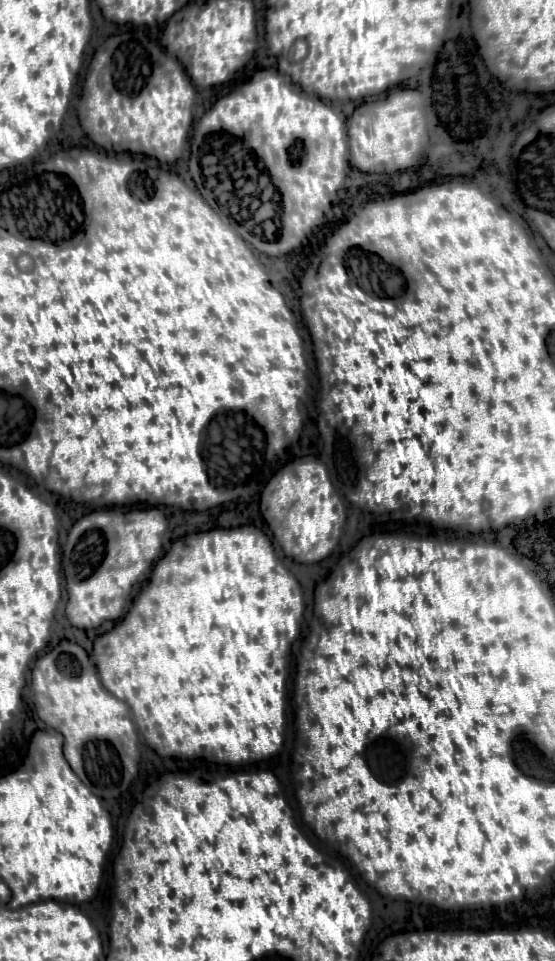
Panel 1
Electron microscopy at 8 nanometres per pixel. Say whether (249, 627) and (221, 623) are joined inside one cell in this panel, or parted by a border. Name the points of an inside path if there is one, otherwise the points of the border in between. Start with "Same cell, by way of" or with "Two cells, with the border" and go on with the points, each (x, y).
Same cell, by way of (239, 614)

